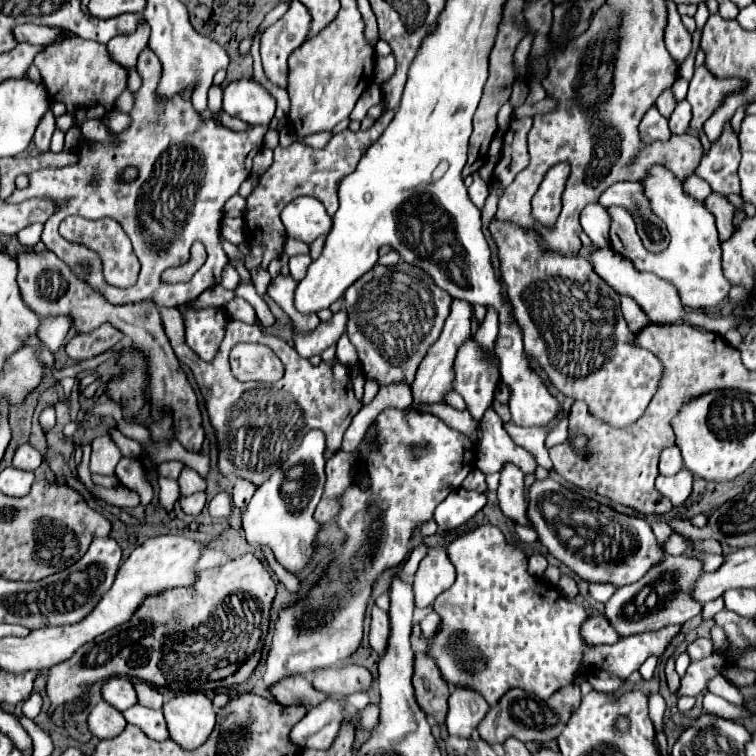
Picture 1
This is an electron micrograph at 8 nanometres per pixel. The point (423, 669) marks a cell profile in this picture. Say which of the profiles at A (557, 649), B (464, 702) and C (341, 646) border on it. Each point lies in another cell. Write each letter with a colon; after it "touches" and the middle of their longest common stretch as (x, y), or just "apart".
A: touches (437, 669)
B: touches (447, 706)
C: apart

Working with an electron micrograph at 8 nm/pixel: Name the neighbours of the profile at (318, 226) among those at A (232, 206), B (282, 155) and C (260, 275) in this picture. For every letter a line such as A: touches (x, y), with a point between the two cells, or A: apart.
A: apart
B: touches (298, 197)
C: apart

